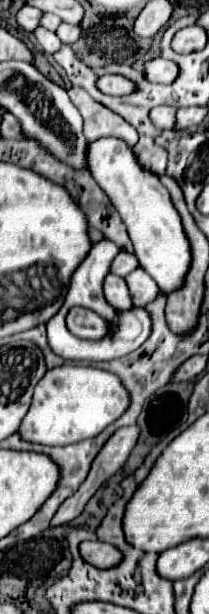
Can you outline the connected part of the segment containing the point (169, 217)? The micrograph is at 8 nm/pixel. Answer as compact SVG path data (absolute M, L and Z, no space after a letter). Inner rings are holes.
M114 138L90 142L86 160L92 178L104 190L104 194L110 196L112 206L118 210L124 226L128 228L128 236L134 244L140 266L156 280L164 294L180 288L182 276L186 276L186 268L190 268L190 244L186 242L186 234L182 230L180 216L172 206L170 194L160 184L158 176L142 170L128 144L122 144L122 140Z

